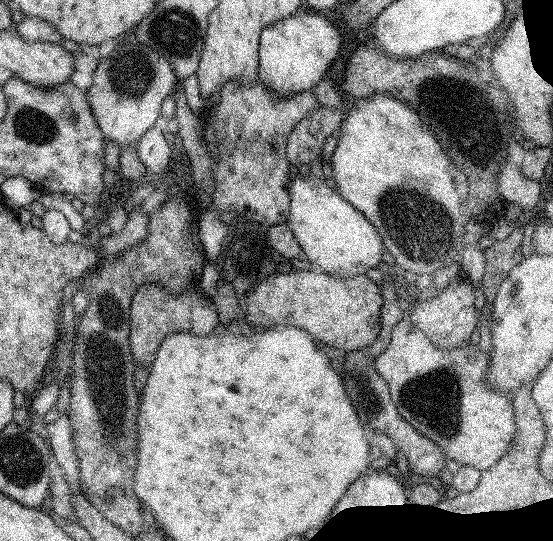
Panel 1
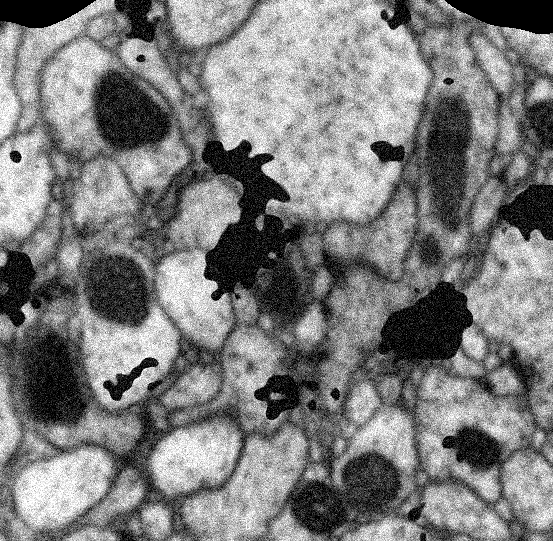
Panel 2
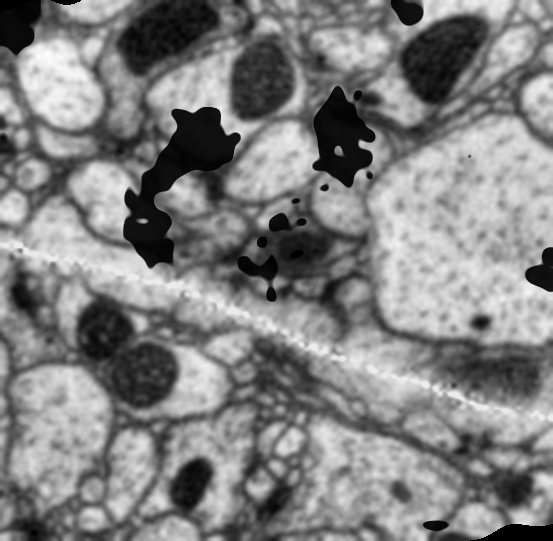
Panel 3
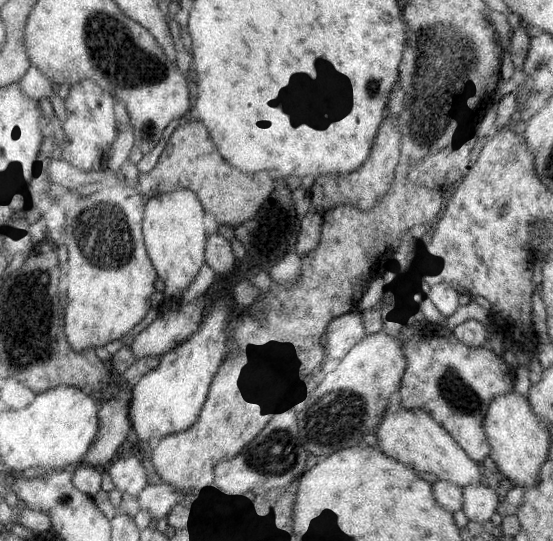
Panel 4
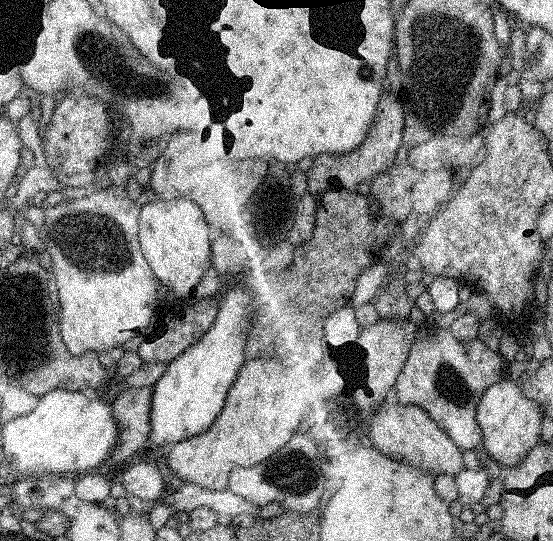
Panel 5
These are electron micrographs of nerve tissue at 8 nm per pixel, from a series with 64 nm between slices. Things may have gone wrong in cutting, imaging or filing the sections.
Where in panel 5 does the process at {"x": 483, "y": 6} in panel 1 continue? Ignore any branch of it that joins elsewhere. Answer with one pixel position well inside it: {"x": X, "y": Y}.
{"x": 65, "y": 433}

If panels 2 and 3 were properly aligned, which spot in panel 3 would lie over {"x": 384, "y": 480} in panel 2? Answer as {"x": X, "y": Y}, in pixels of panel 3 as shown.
{"x": 145, "y": 388}

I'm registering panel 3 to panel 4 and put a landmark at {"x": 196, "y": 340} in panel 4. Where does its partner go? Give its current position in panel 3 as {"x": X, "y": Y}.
{"x": 183, "y": 224}

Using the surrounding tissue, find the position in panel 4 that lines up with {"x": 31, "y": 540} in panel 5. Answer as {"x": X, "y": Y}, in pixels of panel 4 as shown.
{"x": 27, "y": 534}

